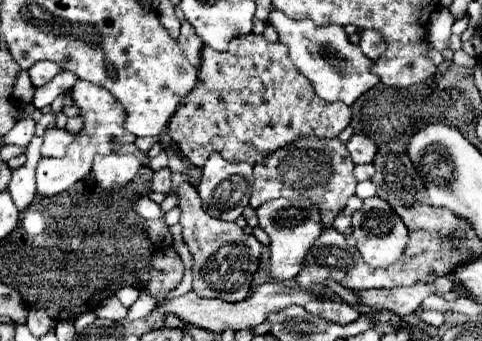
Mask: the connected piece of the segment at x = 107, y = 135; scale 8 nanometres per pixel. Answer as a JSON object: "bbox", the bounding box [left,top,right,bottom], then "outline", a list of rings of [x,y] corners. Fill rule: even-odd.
{"bbox":[36,80,136,196],"outline":[[[78,80],[72,86],[72,104],[80,110],[80,116],[84,118],[84,126],[80,130],[80,136],[68,146],[66,156],[62,158],[50,157],[48,160],[38,162],[36,168],[36,180],[38,180],[38,194],[42,196],[54,196],[64,190],[68,190],[74,182],[82,180],[90,168],[92,158],[96,154],[110,154],[112,150],[132,144],[136,136],[124,130],[124,108],[116,104],[116,98],[110,92],[104,92],[104,88],[96,88],[96,84],[88,84],[84,80]]]}

